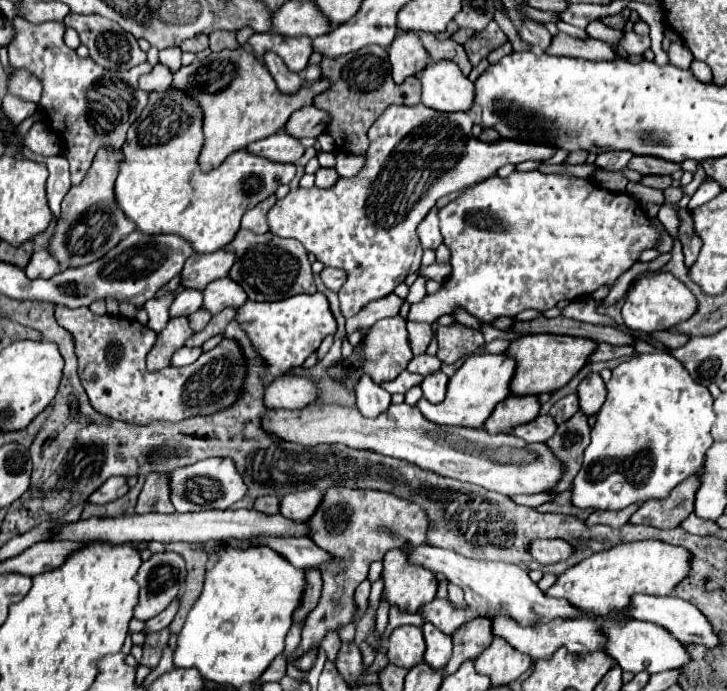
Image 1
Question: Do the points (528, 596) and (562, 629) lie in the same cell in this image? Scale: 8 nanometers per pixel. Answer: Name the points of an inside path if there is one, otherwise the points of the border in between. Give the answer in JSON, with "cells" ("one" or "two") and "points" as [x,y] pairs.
{"cells":"two","points":[[489,618],[494,613],[507,611],[507,614],[520,625],[533,625],[536,624],[536,621],[551,621],[559,618],[594,619]]}

